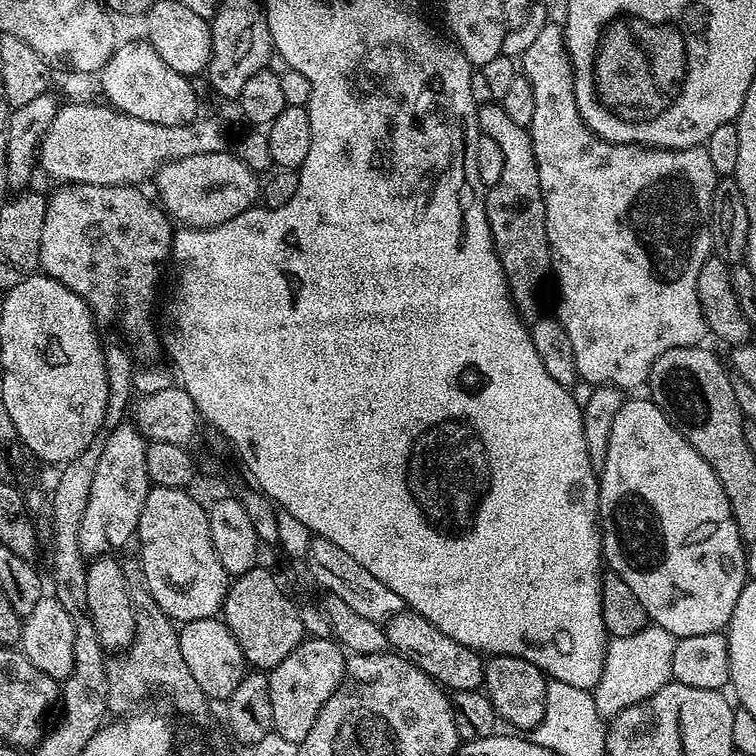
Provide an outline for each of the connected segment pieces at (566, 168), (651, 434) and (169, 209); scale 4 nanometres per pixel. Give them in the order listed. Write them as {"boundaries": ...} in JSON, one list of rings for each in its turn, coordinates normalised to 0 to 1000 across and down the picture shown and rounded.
{"boundaries":[[[[726,29],[720,33],[717,41],[712,44],[712,52],[706,54],[693,69],[690,75],[690,99],[698,107],[698,112],[704,115],[706,124],[706,156],[701,165],[704,176],[704,192],[706,193],[706,209],[712,214],[712,241],[717,246],[717,262],[722,272],[722,310],[725,311],[725,323],[730,327],[730,360],[733,361],[733,376],[741,380],[741,403],[733,409],[734,417],[738,419],[741,429],[749,437],[749,447],[754,447],[754,458],[759,458],[759,479],[765,484],[765,495],[771,507],[778,507],[778,511],[792,511],[795,508],[810,508],[821,516],[832,516],[831,513],[841,513],[853,507],[860,495],[860,489],[865,484],[865,479],[876,468],[881,468],[881,463],[892,463],[893,460],[914,460],[925,456],[930,444],[937,439],[937,427],[931,425],[929,415],[929,405],[923,399],[923,357],[929,357],[929,347],[934,347],[938,339],[943,337],[944,329],[942,325],[942,298],[938,295],[942,284],[942,258],[947,250],[947,239],[950,237],[944,220],[939,220],[939,209],[935,200],[930,194],[907,196],[903,198],[869,198],[845,190],[810,190],[806,185],[799,185],[795,180],[787,180],[778,168],[770,161],[770,156],[765,151],[765,140],[759,130],[759,119],[757,118],[757,87],[751,83],[751,67],[746,60],[746,45],[739,30]]],[[[827,528],[823,542],[812,552],[812,563],[807,563],[807,595],[802,595],[802,616],[792,620],[791,634],[794,636],[794,712],[796,716],[796,735],[803,750],[839,780],[844,796],[854,807],[858,821],[866,829],[881,833],[892,843],[917,841],[918,839],[939,839],[962,832],[966,817],[971,812],[971,802],[976,796],[976,786],[981,786],[985,772],[989,771],[992,761],[985,741],[987,720],[976,706],[976,696],[971,690],[971,680],[966,675],[966,664],[955,648],[955,638],[939,622],[934,606],[907,585],[905,575],[889,562],[884,549],[870,536],[862,533],[861,528],[852,529]]],[[[306,200],[279,201],[278,204],[257,204],[251,209],[226,212],[206,226],[204,245],[210,269],[229,292],[251,302],[282,302],[294,294],[304,294],[315,283],[320,283],[328,275],[335,274],[341,265],[340,229],[333,226],[317,212],[316,205]]]]}

